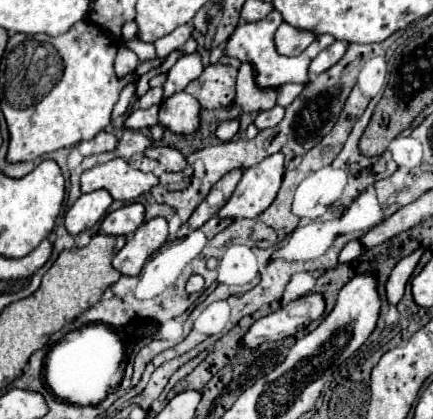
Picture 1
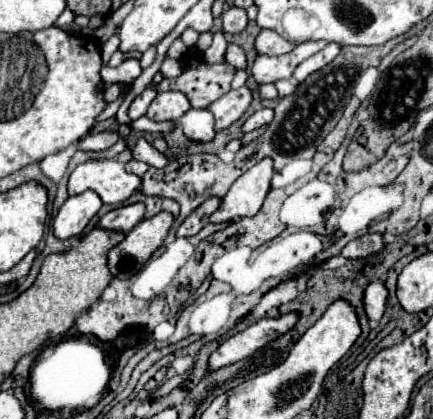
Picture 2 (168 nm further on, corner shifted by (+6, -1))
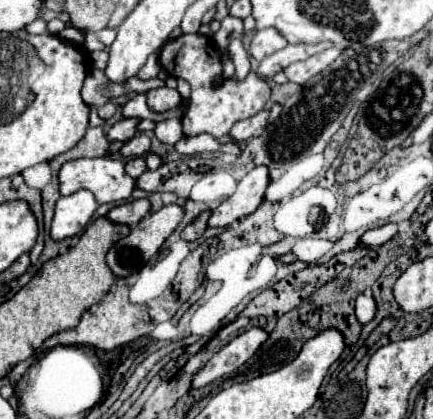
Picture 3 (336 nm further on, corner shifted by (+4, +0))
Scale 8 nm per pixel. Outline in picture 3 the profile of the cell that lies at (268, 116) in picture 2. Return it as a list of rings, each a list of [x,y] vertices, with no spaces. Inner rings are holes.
[[[261,110],[259,114],[237,122],[237,124],[229,130],[229,136],[231,136],[235,142],[247,142],[247,140],[251,140],[261,128],[265,128],[267,120],[269,120],[269,110]]]

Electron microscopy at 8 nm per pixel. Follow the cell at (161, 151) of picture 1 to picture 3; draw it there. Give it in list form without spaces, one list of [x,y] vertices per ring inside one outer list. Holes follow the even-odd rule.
[[[135,134],[131,140],[127,140],[121,146],[119,152],[127,158],[135,158],[135,156],[145,156],[149,152],[149,146],[151,146],[151,140],[145,134]]]

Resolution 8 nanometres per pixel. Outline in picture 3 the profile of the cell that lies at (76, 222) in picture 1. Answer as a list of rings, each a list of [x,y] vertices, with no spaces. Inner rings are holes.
[[[77,190],[69,196],[61,196],[55,204],[55,216],[51,222],[51,238],[63,240],[79,234],[97,210],[95,196],[89,190]]]

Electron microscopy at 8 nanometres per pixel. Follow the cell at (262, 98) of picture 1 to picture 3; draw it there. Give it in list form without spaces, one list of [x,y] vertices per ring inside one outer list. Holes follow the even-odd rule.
[[[235,38],[235,42],[231,42],[231,44],[227,46],[227,56],[229,56],[229,58],[233,60],[233,64],[235,64],[237,80],[243,80],[243,78],[249,74],[251,66],[249,66],[249,54],[247,54],[247,50],[243,48],[241,38]]]

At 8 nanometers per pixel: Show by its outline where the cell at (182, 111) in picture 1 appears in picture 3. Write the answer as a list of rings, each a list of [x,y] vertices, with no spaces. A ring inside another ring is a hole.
[[[163,86],[163,88],[155,88],[155,90],[147,92],[147,106],[153,112],[165,112],[165,110],[171,110],[179,104],[181,104],[181,96],[173,88]]]

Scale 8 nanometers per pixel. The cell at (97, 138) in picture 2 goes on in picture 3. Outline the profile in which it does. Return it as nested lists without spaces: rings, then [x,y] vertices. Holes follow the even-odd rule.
[[[125,118],[125,120],[119,120],[117,124],[111,126],[111,130],[107,132],[107,138],[111,142],[119,140],[119,142],[127,142],[129,138],[133,138],[137,134],[137,124],[139,124],[139,118]]]

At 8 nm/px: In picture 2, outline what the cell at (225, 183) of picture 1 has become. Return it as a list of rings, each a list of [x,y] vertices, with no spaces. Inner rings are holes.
[[[209,197],[205,199],[177,229],[177,237],[189,237],[189,235],[195,235],[199,233],[207,223],[209,223],[209,215],[213,211],[217,211],[221,205],[221,199],[219,197]]]

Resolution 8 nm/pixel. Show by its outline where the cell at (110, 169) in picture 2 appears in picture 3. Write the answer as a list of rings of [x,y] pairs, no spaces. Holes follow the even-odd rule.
[[[79,158],[65,162],[59,170],[59,190],[63,196],[77,190],[91,190],[99,204],[127,200],[135,188],[135,180],[125,172],[123,162],[101,158]]]

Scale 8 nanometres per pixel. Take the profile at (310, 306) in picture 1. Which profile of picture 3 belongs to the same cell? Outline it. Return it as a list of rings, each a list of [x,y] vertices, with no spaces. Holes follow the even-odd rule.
[[[251,328],[243,334],[239,334],[233,342],[229,342],[225,348],[221,348],[195,376],[191,382],[191,388],[203,388],[211,384],[213,380],[227,376],[235,372],[239,366],[243,366],[257,348],[267,340],[267,332],[261,328]]]

